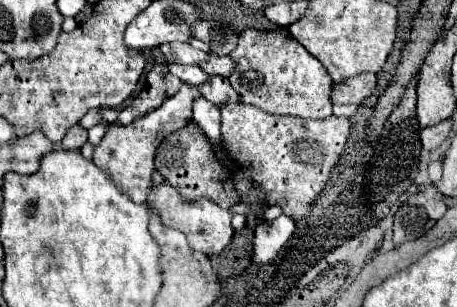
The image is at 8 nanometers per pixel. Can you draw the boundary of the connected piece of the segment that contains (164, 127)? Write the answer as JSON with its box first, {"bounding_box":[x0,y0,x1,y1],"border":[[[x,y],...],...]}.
{"bounding_box":[94,84,200,204],"border":[[[184,84],[174,96],[170,96],[160,108],[152,110],[146,116],[136,118],[132,124],[122,126],[122,124],[108,124],[108,130],[104,138],[98,142],[94,150],[94,164],[114,176],[116,184],[126,192],[134,202],[146,204],[148,192],[152,190],[152,172],[154,172],[154,154],[156,148],[162,144],[162,140],[184,128],[192,120],[192,102],[200,98],[200,92],[196,86]]]}

